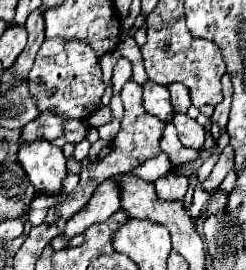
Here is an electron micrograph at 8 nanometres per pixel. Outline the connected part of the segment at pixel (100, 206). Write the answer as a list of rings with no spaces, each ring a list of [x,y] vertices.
[[[105,180],[101,186],[97,186],[97,190],[93,192],[91,200],[87,202],[87,206],[83,210],[79,210],[65,226],[63,234],[59,234],[57,238],[53,238],[49,244],[53,246],[53,250],[63,250],[67,248],[69,240],[77,234],[83,234],[87,230],[87,226],[97,224],[97,222],[105,222],[111,214],[115,214],[119,210],[119,186],[117,182]]]

